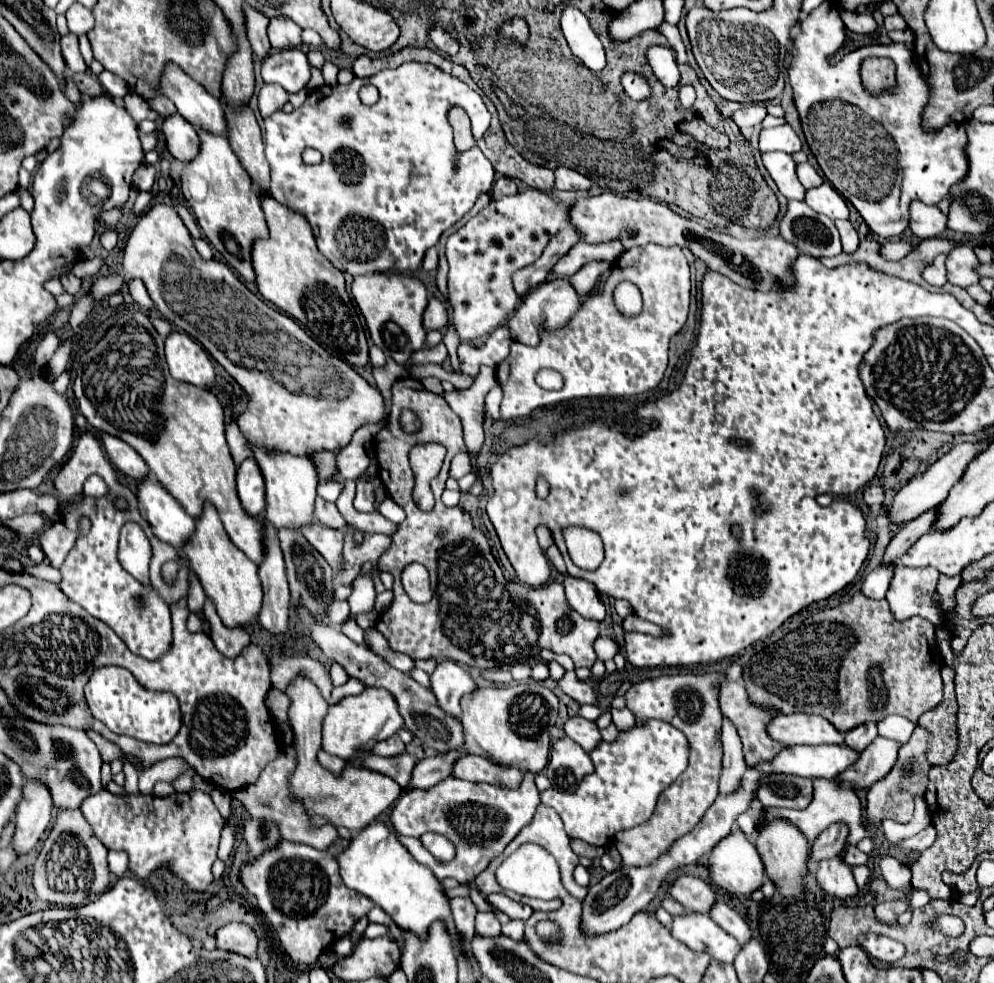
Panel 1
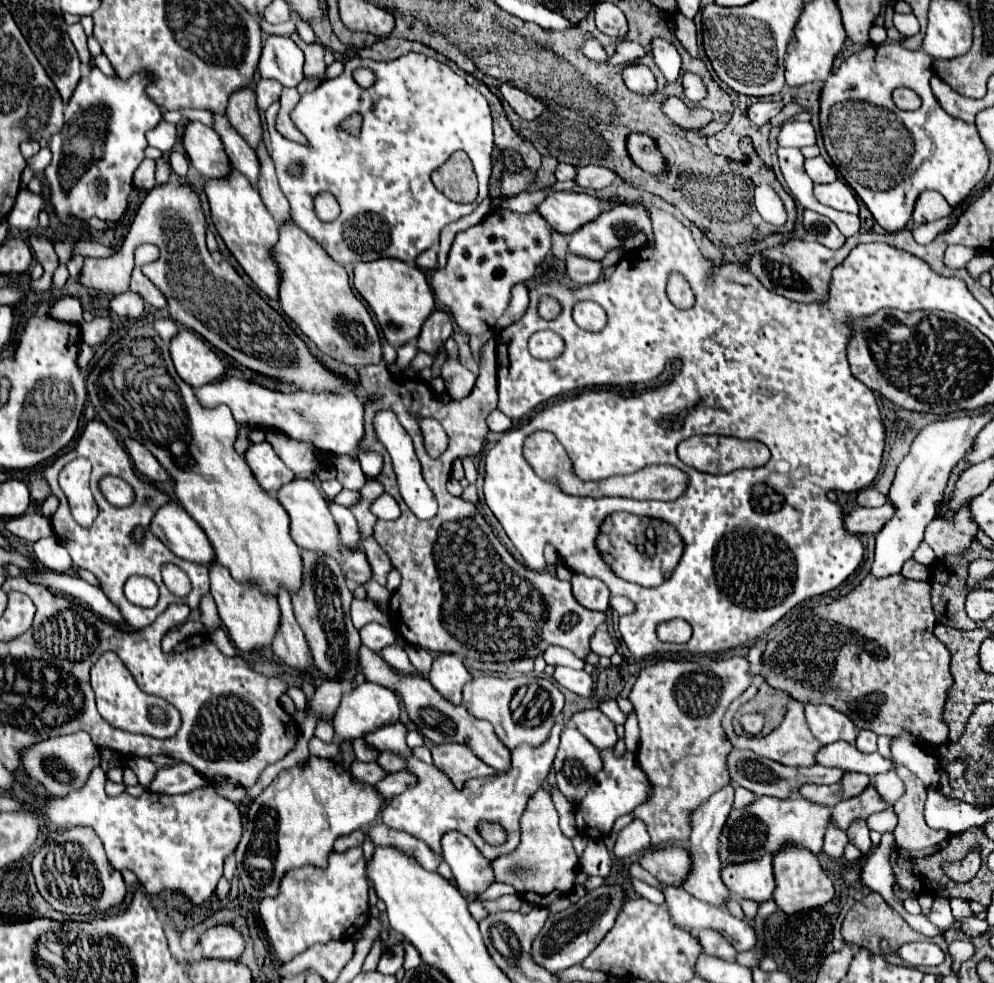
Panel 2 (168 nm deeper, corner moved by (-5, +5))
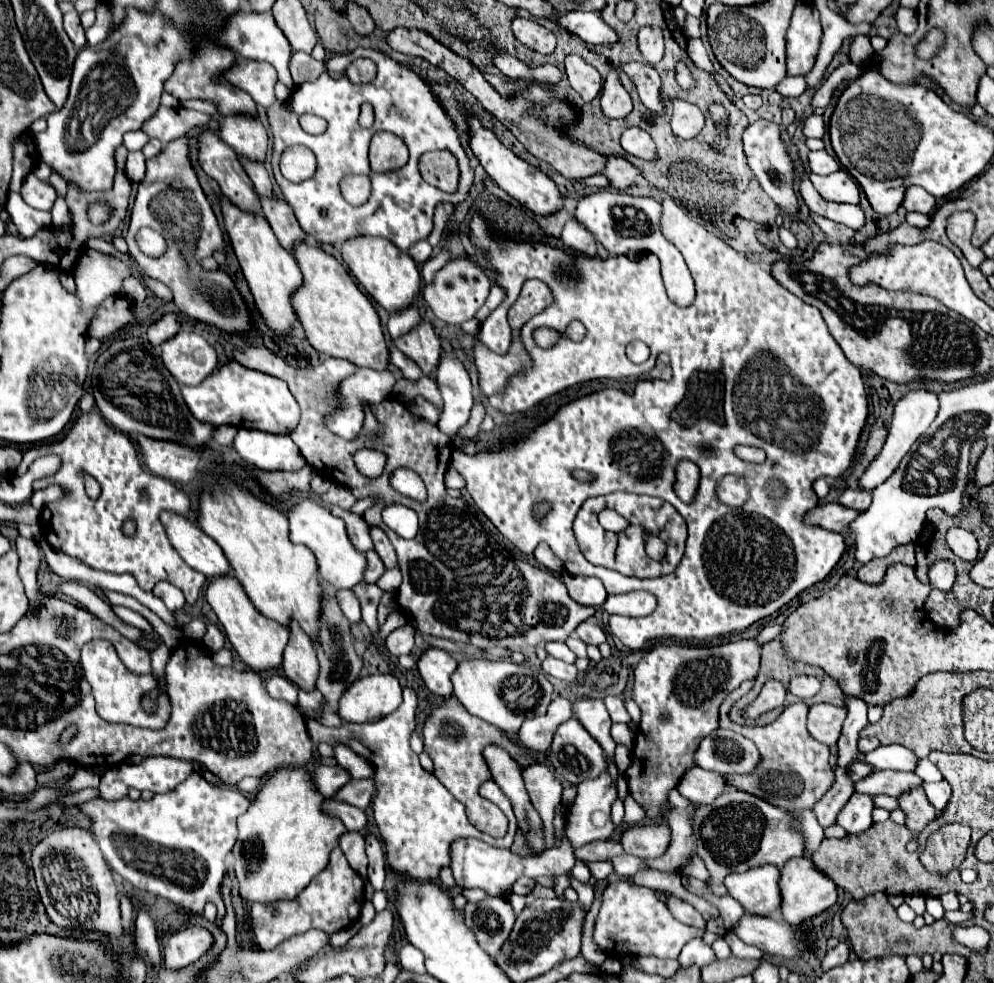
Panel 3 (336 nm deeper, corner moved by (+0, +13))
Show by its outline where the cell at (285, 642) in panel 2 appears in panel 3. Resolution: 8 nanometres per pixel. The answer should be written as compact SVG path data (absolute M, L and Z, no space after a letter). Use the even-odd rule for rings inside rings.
M291 621L289 629L291 629L291 637L283 653L283 675L299 689L313 691L317 675L319 675L315 649L309 637L305 635L305 631L297 627L295 621Z

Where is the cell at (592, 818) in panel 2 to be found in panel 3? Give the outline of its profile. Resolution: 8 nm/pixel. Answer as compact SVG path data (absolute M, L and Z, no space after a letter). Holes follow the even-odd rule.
M601 773L597 779L587 779L581 785L577 785L577 797L571 803L567 812L565 835L573 849L583 847L595 839L609 839L615 831L615 825L611 821L611 805L617 797L617 787L609 773Z

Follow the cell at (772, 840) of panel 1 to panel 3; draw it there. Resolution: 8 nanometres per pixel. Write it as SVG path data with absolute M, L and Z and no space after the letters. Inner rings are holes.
M797 857L797 859L785 863L785 867L781 869L781 883L779 885L781 885L781 895L783 895L781 913L783 913L785 921L791 925L801 925L803 921L823 913L825 909L829 909L837 901L837 885L829 877L825 877L805 857Z

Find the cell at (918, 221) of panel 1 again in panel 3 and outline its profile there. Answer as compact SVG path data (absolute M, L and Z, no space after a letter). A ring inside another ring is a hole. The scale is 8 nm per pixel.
M907 187L903 207L907 211L919 211L919 213L931 215L933 209L937 207L937 199L931 193L927 193L923 187Z

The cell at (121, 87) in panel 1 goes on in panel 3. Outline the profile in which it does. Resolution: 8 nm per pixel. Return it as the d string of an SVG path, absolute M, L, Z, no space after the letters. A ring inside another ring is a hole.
M99 1L99 5L97 5L97 19L95 19L95 23L87 29L87 43L89 45L97 45L97 43L101 43L105 37L107 37L107 31L109 31L109 27L111 27L111 19L113 19L113 15L111 15L111 7L105 3L105 1Z

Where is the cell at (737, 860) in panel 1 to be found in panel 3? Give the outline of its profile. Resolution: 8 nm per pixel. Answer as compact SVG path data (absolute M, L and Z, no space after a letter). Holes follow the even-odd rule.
M761 865L745 873L731 873L725 877L725 887L747 913L767 917L781 907L779 875L775 865Z

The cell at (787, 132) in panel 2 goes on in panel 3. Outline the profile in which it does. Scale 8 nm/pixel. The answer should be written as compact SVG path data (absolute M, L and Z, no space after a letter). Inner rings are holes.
M809 115L803 121L803 133L805 133L805 137L823 139L823 135L825 135L825 121L823 121L823 117L821 115Z

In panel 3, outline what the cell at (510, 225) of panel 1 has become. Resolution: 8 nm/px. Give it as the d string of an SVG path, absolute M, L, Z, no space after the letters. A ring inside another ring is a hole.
M461 257L461 259L449 261L441 271L435 273L433 283L423 287L423 299L427 301L431 311L441 321L445 321L449 325L461 325L461 323L473 319L477 309L485 303L485 299L489 295L489 287L491 287L491 279L477 265L473 265L467 257Z

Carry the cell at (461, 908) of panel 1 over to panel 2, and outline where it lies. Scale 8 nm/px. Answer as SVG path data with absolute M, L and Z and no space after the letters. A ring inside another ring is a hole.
M494 883L490 885L484 893L478 895L478 901L488 901L488 899L496 899L500 895L506 895L506 893L514 893L514 889L510 885L504 885L504 883Z

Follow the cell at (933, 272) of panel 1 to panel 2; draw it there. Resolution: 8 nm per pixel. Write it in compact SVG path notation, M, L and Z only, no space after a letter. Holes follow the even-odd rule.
M950 245L944 253L944 265L950 269L962 269L974 257L974 249L962 245Z

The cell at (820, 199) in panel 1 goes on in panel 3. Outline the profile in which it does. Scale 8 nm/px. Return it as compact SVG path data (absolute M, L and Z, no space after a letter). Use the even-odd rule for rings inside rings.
M837 171L831 175L809 175L813 187L821 193L821 197L835 201L835 203L859 203L859 185L847 171Z

